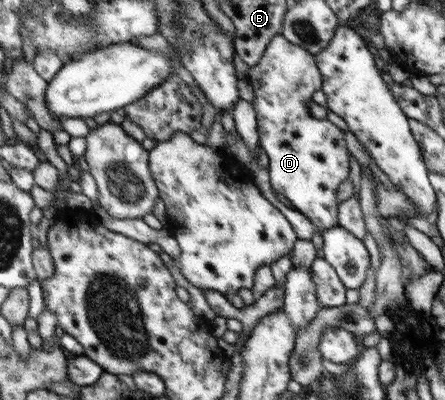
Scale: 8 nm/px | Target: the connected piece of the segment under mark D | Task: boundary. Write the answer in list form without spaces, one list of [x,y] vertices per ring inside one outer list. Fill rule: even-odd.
[[[280,33],[274,35],[261,58],[255,66],[251,66],[246,73],[246,79],[249,86],[252,87],[255,95],[258,96],[257,105],[263,102],[263,109],[255,107],[257,113],[258,145],[265,151],[268,157],[268,176],[270,186],[275,193],[287,198],[290,201],[292,209],[302,213],[315,227],[317,234],[314,234],[309,241],[315,246],[315,249],[322,248],[322,237],[320,233],[323,230],[339,225],[337,212],[339,205],[336,203],[336,193],[339,191],[339,185],[347,179],[349,171],[349,155],[345,148],[343,140],[343,130],[339,130],[331,125],[326,118],[313,119],[307,113],[307,101],[313,95],[313,91],[322,89],[322,77],[320,71],[317,71],[314,55],[301,46],[295,45]]]

